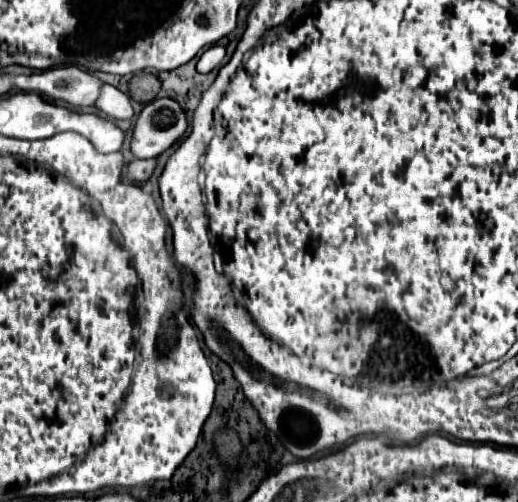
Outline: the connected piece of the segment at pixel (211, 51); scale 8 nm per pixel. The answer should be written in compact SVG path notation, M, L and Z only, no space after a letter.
M210 46L198 60L198 72L200 74L208 74L210 70L218 68L224 60L224 46Z

